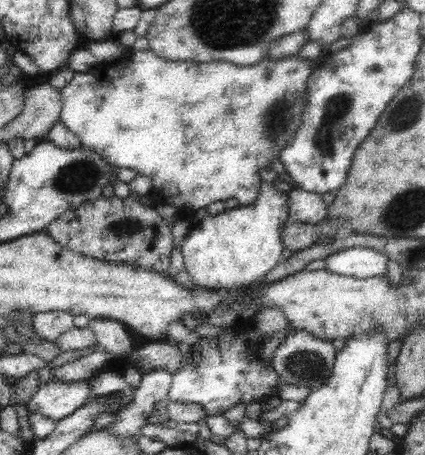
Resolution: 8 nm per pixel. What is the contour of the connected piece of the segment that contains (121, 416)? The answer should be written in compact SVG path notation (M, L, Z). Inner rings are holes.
M154 369L138 376L139 384L134 388L134 399L129 404L122 404L116 412L116 422L108 429L121 437L138 437L154 405L169 399L169 389L173 386L173 373Z

